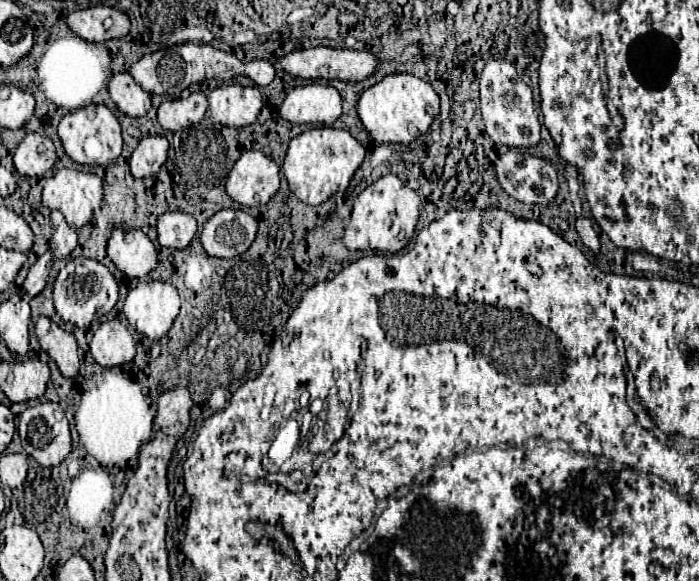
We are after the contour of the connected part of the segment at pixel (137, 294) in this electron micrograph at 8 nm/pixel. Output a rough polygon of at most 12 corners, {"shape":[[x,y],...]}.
{"shape":[[139,282],[123,312],[145,338],[173,326],[181,300],[169,282]]}

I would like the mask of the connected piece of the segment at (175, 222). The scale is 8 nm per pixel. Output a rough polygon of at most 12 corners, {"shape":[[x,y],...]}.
{"shape":[[165,212],[157,220],[163,248],[187,248],[197,222],[185,212]]}

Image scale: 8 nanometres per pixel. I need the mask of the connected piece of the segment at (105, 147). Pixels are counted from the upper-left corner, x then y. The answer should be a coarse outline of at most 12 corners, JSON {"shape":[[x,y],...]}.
{"shape":[[105,104],[65,114],[59,138],[77,164],[121,154],[119,120]]}

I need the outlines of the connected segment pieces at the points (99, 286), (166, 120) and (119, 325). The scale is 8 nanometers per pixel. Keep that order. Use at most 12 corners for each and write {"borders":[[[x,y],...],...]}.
{"borders":[[[73,258],[53,286],[57,314],[89,326],[119,286],[105,264]],[[207,96],[165,100],[157,120],[179,132],[203,120]],[[103,322],[91,356],[103,368],[135,358],[135,340],[123,322]]]}

